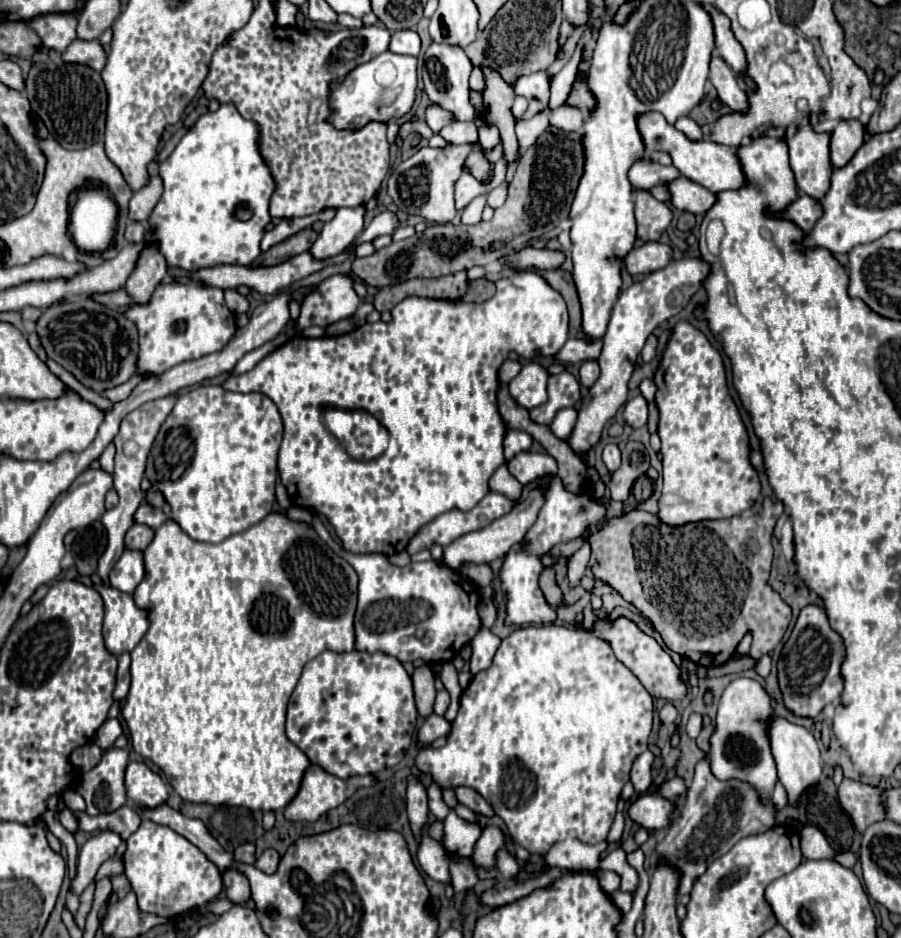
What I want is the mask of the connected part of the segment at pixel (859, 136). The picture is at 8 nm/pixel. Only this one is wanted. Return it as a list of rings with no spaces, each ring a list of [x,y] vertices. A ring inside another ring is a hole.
[[[857,119],[837,123],[829,141],[831,167],[839,169],[847,165],[847,161],[851,161],[851,157],[863,145],[863,137],[865,137],[865,127]]]

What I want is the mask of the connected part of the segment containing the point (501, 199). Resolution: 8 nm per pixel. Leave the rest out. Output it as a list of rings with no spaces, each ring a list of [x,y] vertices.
[[[503,181],[499,187],[495,187],[495,189],[489,193],[487,203],[489,203],[493,209],[497,209],[497,207],[501,207],[501,205],[505,203],[505,199],[507,199],[507,181]]]

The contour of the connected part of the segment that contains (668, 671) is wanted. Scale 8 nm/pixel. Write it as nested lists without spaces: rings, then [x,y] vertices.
[[[599,619],[595,623],[595,629],[591,631],[593,635],[605,639],[611,649],[615,651],[617,659],[629,667],[633,671],[633,675],[645,685],[645,689],[653,695],[653,697],[663,697],[667,701],[673,701],[673,699],[683,699],[685,693],[687,693],[687,687],[685,687],[685,681],[681,677],[681,671],[675,667],[673,659],[669,657],[667,651],[663,651],[657,641],[653,637],[647,637],[643,631],[637,629],[635,623],[627,621],[627,619],[617,619],[613,625],[609,625],[609,621],[605,619]]]

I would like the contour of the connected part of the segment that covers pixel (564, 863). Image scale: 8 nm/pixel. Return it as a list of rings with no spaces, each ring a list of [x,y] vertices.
[[[573,837],[559,841],[545,855],[549,867],[573,869],[573,871],[593,871],[599,867],[599,857],[607,850],[608,843],[602,841],[594,845],[575,841]]]

